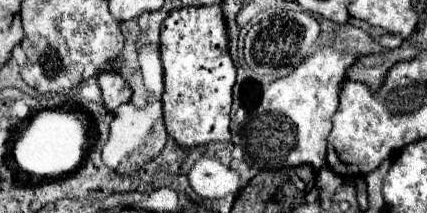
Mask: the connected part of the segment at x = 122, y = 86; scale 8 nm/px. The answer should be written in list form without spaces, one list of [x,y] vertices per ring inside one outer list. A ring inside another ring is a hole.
[[[99,73],[99,87],[103,93],[103,107],[109,111],[115,111],[121,103],[127,103],[131,99],[129,85],[117,75],[117,73]]]

